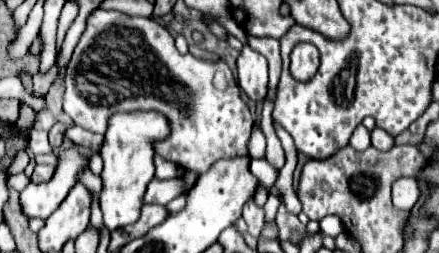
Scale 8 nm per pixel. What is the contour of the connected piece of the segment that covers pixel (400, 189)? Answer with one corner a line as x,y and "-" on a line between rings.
400,179
400,181
396,181
396,185
392,185
392,199
394,199
396,209
410,211
418,203
420,195
422,195
422,191
418,187
418,181

